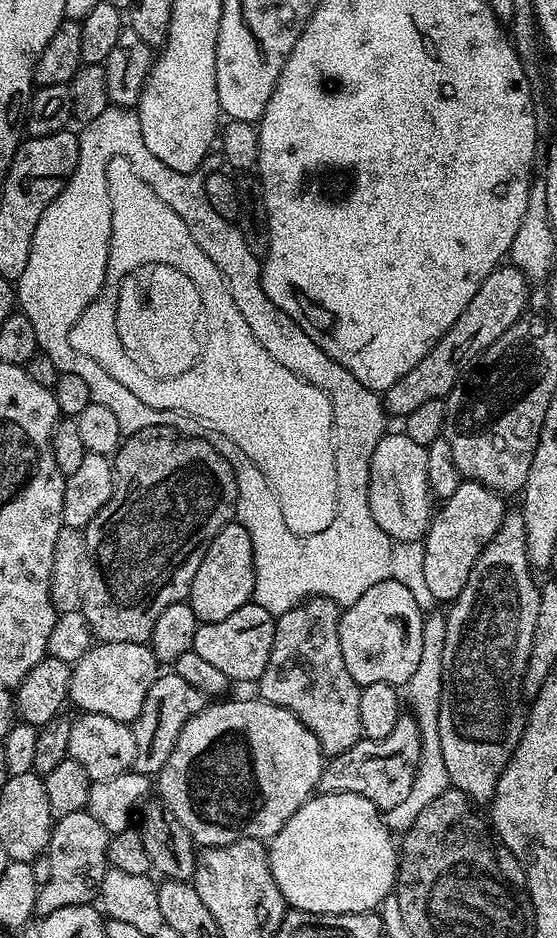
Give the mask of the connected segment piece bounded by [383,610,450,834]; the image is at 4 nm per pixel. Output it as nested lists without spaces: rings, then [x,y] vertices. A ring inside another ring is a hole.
[[[432,610],[424,617],[422,626],[422,658],[418,658],[418,670],[408,679],[406,685],[406,704],[410,714],[418,722],[420,731],[420,761],[414,778],[414,786],[410,786],[410,794],[402,801],[402,806],[394,806],[383,813],[384,825],[393,834],[403,834],[410,826],[414,826],[414,818],[449,788],[446,774],[446,761],[442,758],[442,742],[438,738],[438,706],[442,698],[442,650],[446,642],[447,615],[443,611]]]

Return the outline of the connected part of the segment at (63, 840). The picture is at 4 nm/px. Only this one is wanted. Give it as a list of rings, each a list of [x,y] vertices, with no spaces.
[[[75,812],[59,817],[55,821],[52,837],[48,843],[46,861],[48,860],[48,881],[40,885],[36,899],[36,916],[43,918],[62,910],[62,906],[92,904],[99,897],[102,878],[109,870],[108,841],[110,834],[89,812]]]

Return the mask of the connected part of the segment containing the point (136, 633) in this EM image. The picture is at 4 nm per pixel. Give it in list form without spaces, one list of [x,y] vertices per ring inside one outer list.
[[[168,424],[150,426],[127,437],[115,453],[114,471],[116,489],[112,491],[110,502],[106,502],[106,506],[83,529],[105,588],[86,594],[82,611],[97,641],[148,644],[154,622],[158,622],[162,610],[187,601],[194,574],[198,574],[198,566],[202,566],[208,543],[218,530],[233,523],[238,498],[236,475],[226,458],[218,454],[215,443],[208,441],[207,444],[196,436],[183,436]]]

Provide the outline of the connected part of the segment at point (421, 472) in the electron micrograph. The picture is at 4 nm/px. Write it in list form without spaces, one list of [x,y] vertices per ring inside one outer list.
[[[389,431],[374,446],[374,458],[370,460],[370,512],[374,514],[374,522],[382,526],[382,530],[394,542],[401,540],[420,540],[428,531],[429,523],[434,515],[434,497],[428,481],[428,449],[423,444],[414,442],[414,438],[405,436],[403,431]]]

